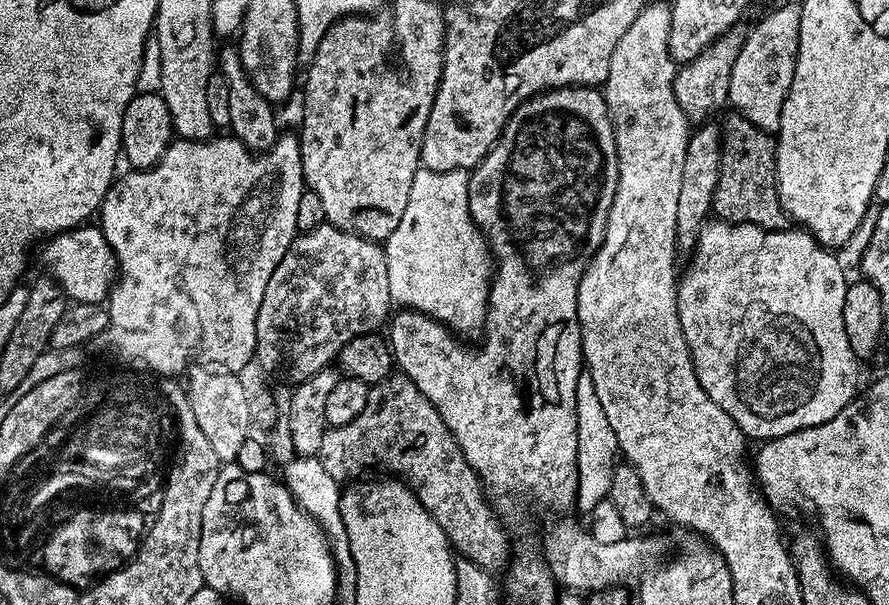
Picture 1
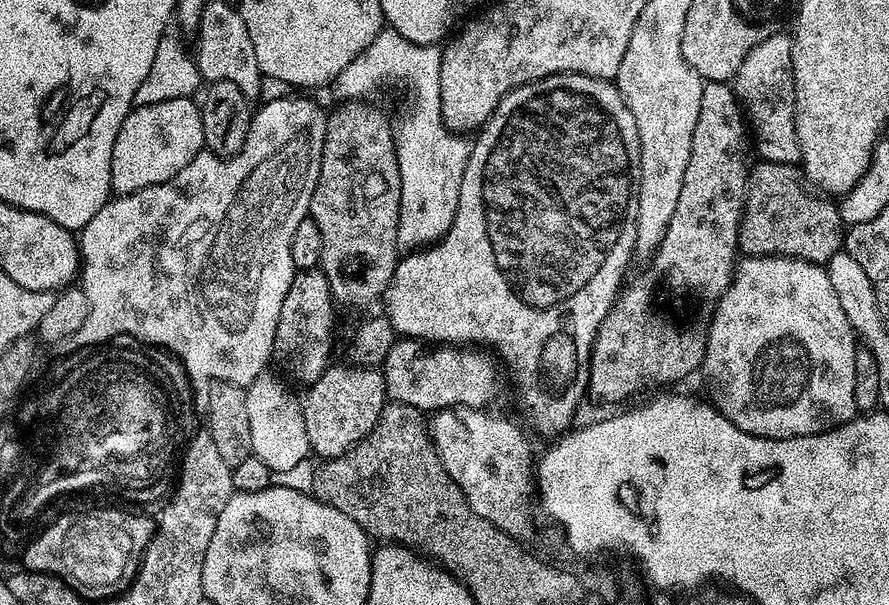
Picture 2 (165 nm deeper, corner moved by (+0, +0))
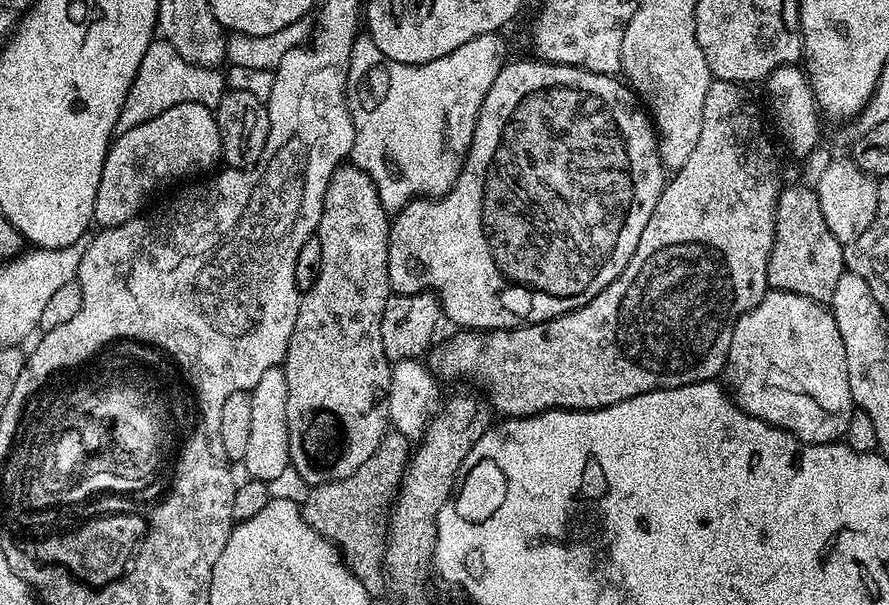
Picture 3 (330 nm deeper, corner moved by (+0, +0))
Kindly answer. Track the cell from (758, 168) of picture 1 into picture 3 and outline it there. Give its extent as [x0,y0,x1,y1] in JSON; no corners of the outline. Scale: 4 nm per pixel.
[768,183,845,301]

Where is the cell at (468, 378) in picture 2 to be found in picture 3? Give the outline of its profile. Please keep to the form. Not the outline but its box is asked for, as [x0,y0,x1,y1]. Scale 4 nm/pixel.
[426,79,782,418]

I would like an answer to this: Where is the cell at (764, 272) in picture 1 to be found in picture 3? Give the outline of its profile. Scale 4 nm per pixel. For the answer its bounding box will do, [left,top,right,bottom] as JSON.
[722,291,854,445]

